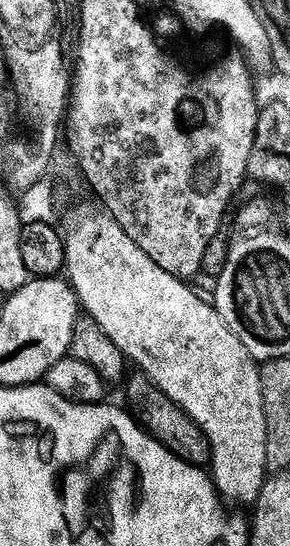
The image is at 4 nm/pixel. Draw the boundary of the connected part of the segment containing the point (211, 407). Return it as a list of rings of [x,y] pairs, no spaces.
[[[98,211],[96,221],[92,221],[92,217],[88,217],[88,225],[82,223],[82,233],[62,233],[64,241],[64,273],[66,279],[73,289],[77,297],[77,302],[81,310],[89,317],[98,323],[102,331],[105,331],[107,338],[110,339],[116,347],[118,347],[125,360],[128,360],[138,366],[137,370],[146,376],[149,381],[155,386],[164,396],[167,397],[173,404],[185,414],[193,423],[193,426],[201,433],[202,437],[208,442],[209,462],[208,467],[212,484],[217,489],[217,493],[225,500],[238,501],[252,505],[257,499],[257,495],[264,483],[264,478],[267,476],[265,465],[265,447],[267,437],[265,435],[265,411],[263,411],[263,401],[261,397],[261,385],[259,379],[259,364],[255,358],[252,358],[246,351],[246,347],[235,338],[234,333],[226,327],[218,315],[215,306],[211,302],[206,303],[194,290],[190,289],[189,285],[183,278],[174,276],[174,274],[163,271],[162,267],[158,266],[142,247],[138,247],[134,243],[134,239],[130,239],[126,235],[122,227],[119,227],[116,220],[109,217],[108,214]]]

